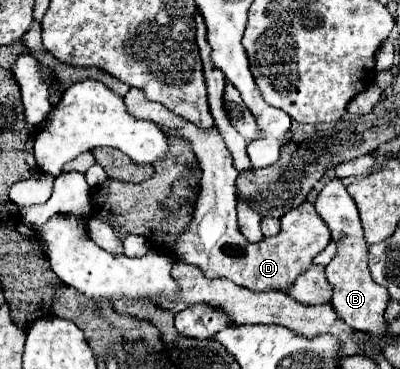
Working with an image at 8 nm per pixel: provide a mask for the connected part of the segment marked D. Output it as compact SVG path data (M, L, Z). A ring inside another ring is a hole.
M131 89L125 95L125 103L131 115L157 123L165 135L179 135L187 139L203 171L201 195L197 199L193 219L185 229L185 233L177 237L177 245L175 245L177 261L199 267L203 275L209 279L225 277L237 283L239 287L245 287L255 293L257 291L285 293L295 283L295 279L311 267L313 257L329 245L331 233L327 231L327 225L319 219L313 203L309 201L301 203L299 207L291 209L281 217L281 231L275 237L249 243L237 227L237 215L235 215L237 171L231 163L231 153L227 151L223 137L219 135L219 129L213 127L211 131L199 131L193 123L187 123L185 119L179 119L175 113L167 111L161 103L149 101L141 89Z

